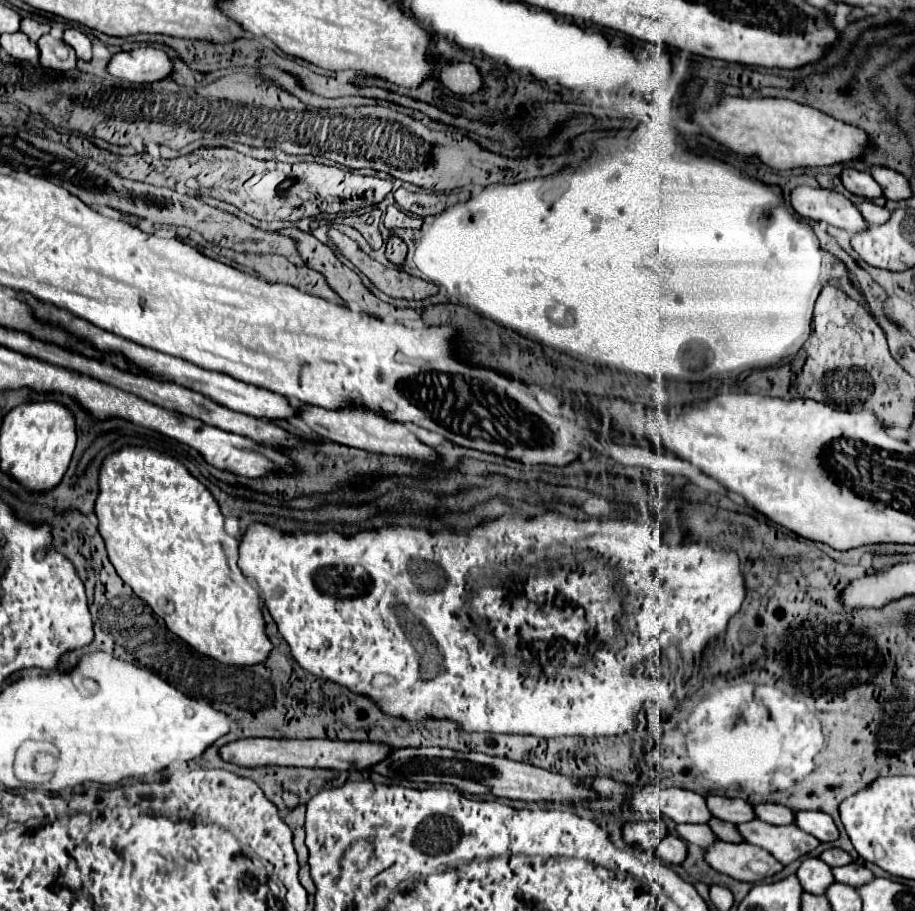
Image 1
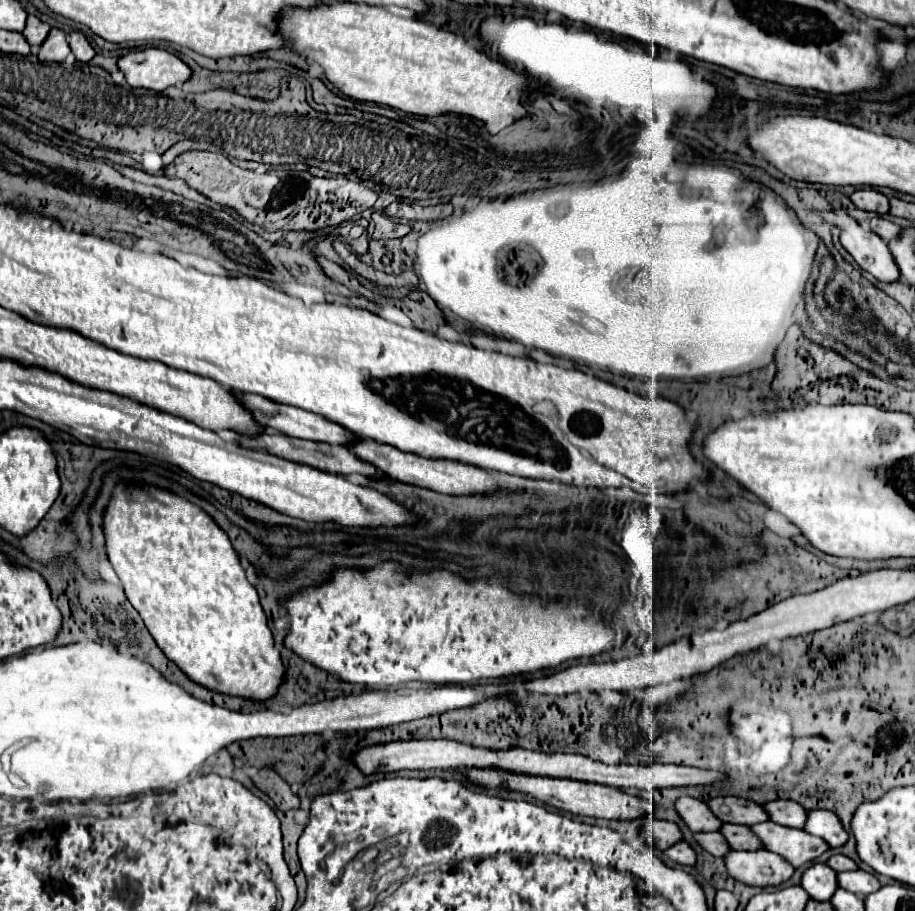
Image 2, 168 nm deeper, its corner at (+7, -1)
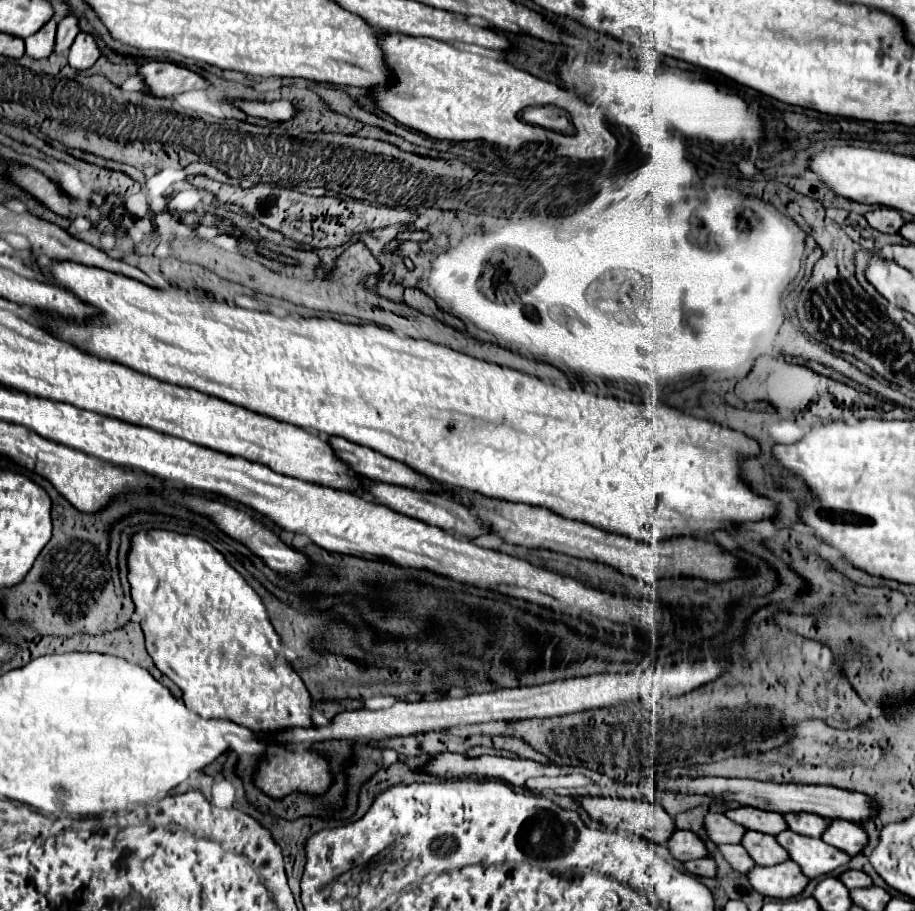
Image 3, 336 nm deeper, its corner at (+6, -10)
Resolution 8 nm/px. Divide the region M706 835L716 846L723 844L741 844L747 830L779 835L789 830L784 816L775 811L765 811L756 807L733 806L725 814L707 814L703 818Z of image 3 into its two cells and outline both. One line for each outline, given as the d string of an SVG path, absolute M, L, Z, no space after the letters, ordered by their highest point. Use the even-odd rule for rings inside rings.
M733 806L725 811L727 819L740 823L747 830L766 833L767 835L779 835L781 831L789 830L784 816L775 811L765 811L756 807Z
M721 813L707 814L703 818L703 826L705 826L706 835L716 846L723 844L741 844L746 827L735 823L734 820L727 819L726 815Z

